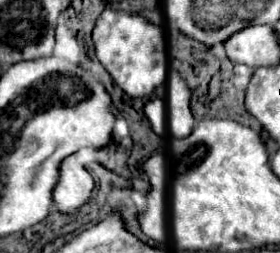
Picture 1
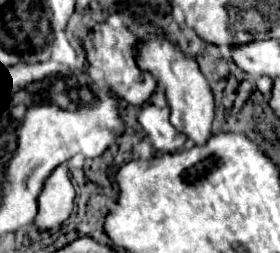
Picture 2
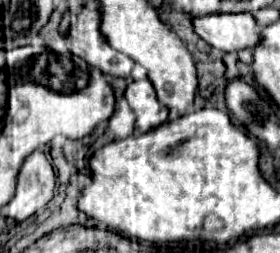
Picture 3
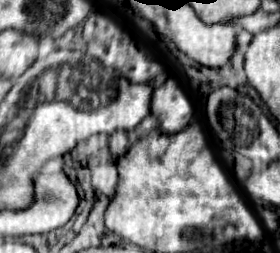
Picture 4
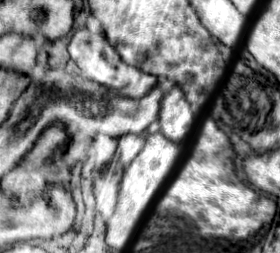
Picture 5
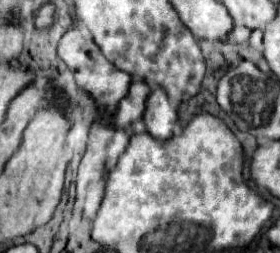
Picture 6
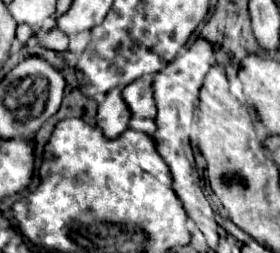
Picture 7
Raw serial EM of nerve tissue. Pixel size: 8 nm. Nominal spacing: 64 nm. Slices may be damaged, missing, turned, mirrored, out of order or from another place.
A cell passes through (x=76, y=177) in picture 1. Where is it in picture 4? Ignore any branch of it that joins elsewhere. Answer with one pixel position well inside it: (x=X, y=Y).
(x=56, y=202)

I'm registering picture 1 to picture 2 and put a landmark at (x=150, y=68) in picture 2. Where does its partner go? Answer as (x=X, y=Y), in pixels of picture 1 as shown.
(x=156, y=59)

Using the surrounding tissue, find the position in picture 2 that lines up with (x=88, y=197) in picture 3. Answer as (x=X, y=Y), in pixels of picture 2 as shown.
(x=106, y=220)

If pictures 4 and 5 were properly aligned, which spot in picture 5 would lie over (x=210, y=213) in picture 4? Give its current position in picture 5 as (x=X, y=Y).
(x=175, y=205)

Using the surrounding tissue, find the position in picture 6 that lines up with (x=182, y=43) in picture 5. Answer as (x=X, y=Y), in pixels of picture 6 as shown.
(x=163, y=46)

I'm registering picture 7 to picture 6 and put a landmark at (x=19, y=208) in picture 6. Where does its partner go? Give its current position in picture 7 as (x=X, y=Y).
(x=263, y=212)

